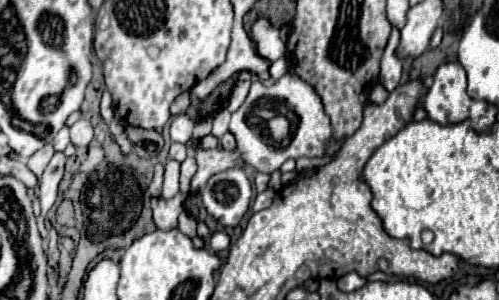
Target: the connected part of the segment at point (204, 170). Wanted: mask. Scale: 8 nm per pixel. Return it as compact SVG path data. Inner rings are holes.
M195 150L195 158L197 158L197 174L193 176L191 180L191 190L197 192L201 190L209 176L217 174L217 172L223 172L227 168L227 162L233 162L235 166L245 166L249 168L243 158L239 158L239 150L233 150L233 152L227 152L227 150Z

